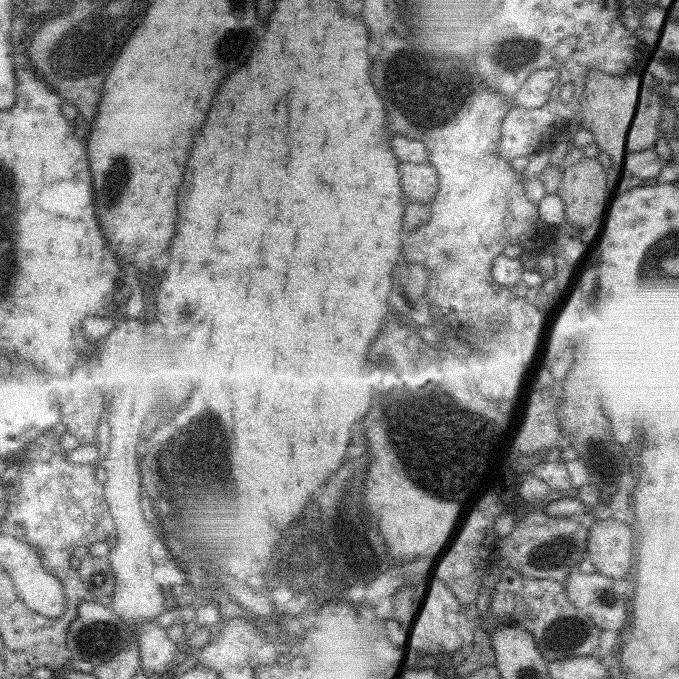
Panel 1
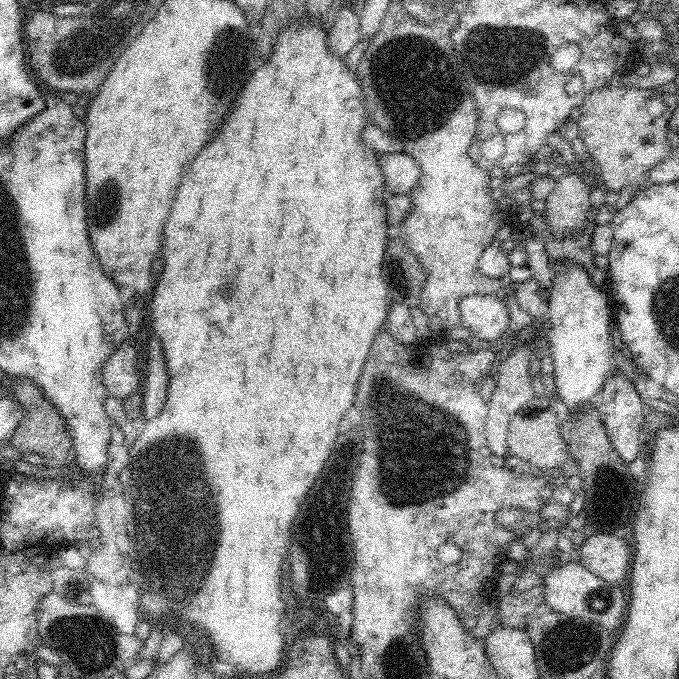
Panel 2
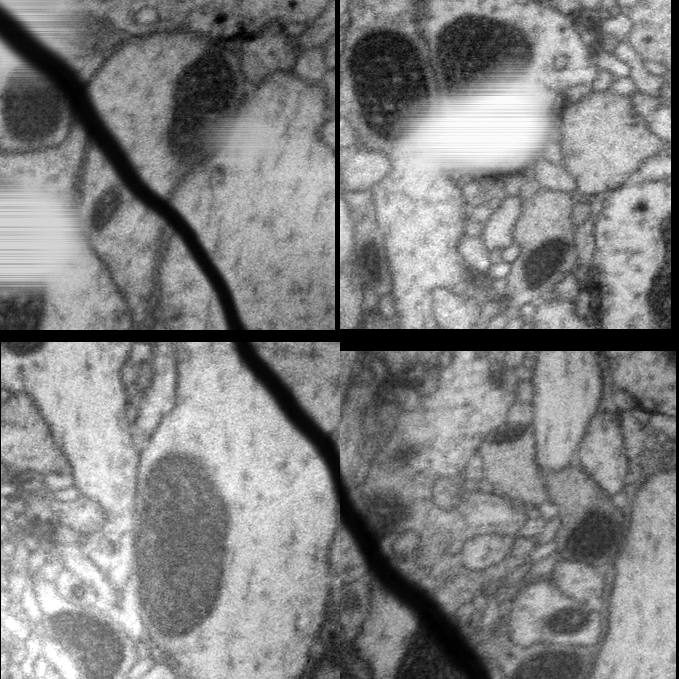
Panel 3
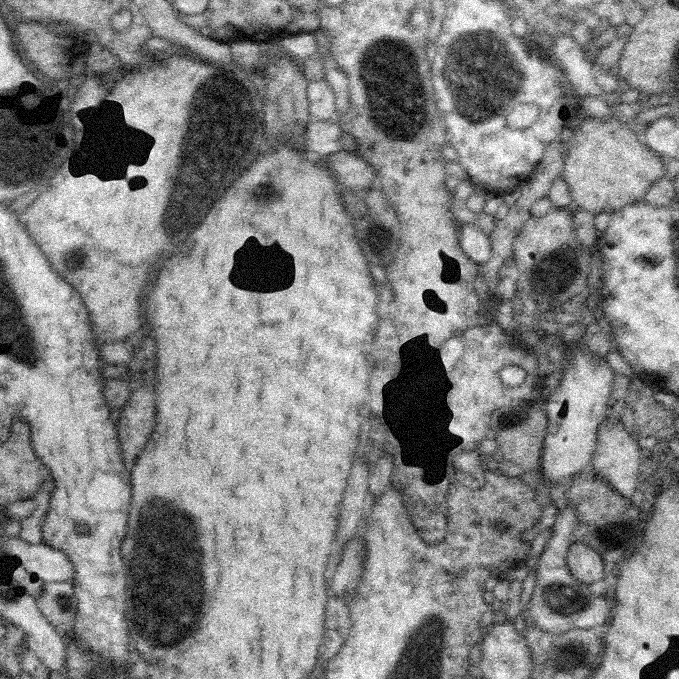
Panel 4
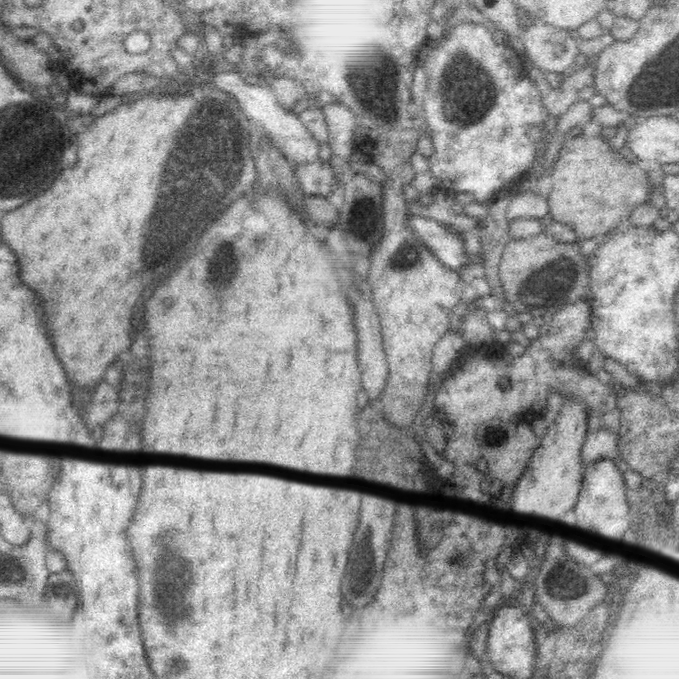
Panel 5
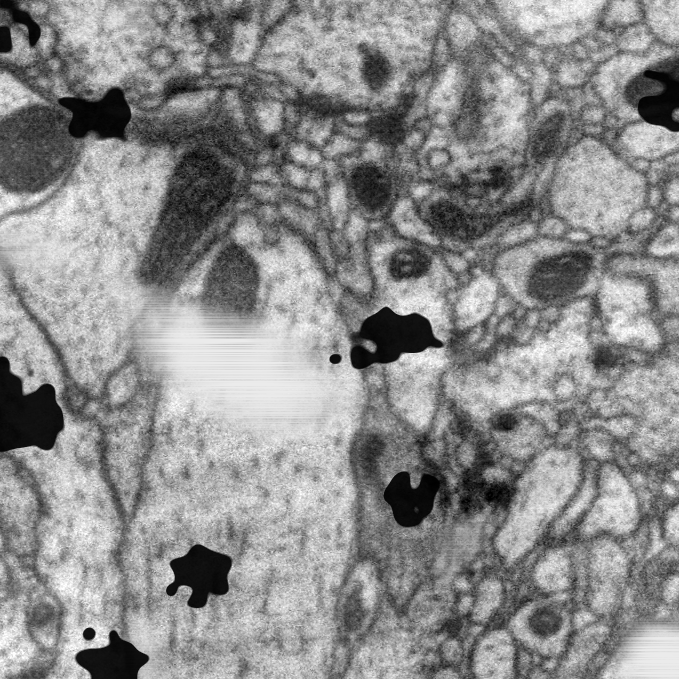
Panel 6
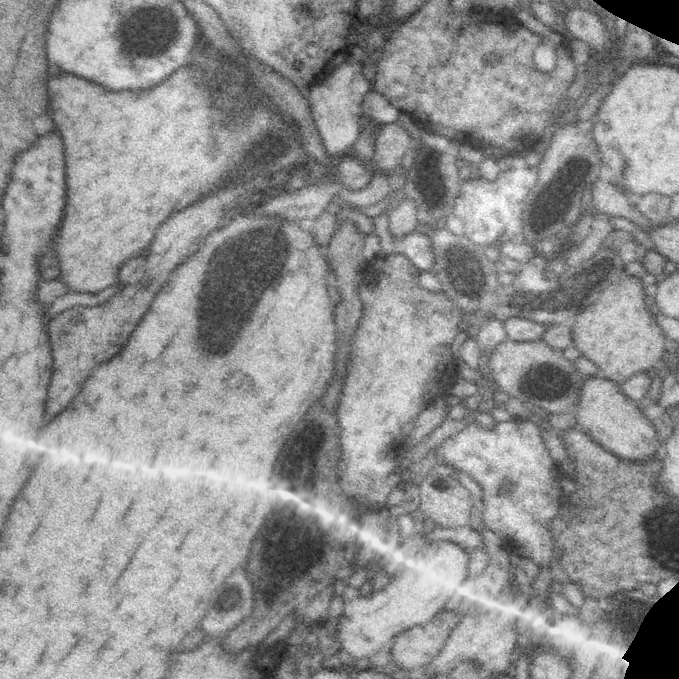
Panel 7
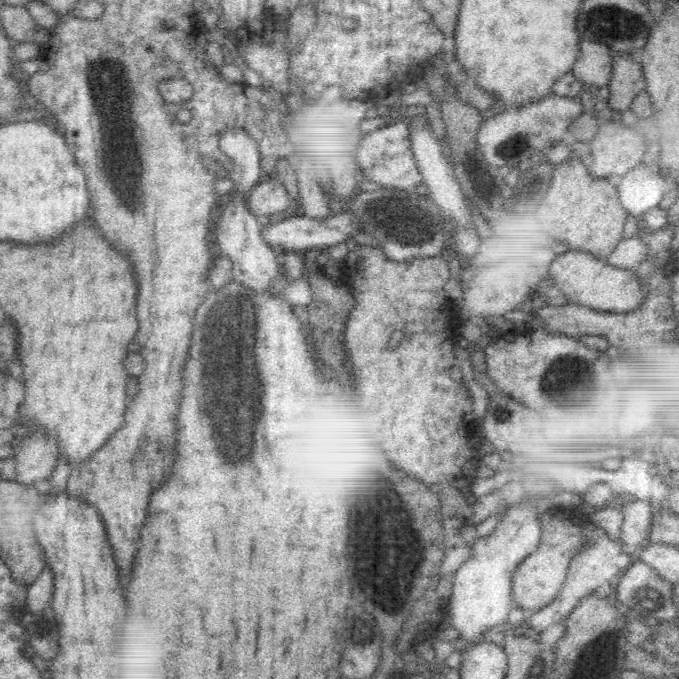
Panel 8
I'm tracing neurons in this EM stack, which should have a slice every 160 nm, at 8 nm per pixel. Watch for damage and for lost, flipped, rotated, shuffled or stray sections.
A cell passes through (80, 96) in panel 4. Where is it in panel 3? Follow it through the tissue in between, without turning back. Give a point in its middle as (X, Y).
(41, 309)

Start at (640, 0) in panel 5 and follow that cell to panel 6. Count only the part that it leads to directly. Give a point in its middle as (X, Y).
(625, 10)

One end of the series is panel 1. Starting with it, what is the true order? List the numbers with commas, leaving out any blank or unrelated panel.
1, 2, 3, 4, 5, 6, 7, 8

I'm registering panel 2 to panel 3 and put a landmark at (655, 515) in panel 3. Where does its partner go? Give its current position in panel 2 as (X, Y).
(669, 497)

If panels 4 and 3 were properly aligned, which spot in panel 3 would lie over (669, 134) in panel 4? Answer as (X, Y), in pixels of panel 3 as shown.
(659, 125)

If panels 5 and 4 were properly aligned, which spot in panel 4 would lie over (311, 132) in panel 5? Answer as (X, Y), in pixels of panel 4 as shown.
(319, 129)

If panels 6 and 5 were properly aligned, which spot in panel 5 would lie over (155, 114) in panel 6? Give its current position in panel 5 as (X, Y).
(147, 120)

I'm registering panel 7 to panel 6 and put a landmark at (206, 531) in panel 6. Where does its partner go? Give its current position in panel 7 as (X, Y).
(124, 447)

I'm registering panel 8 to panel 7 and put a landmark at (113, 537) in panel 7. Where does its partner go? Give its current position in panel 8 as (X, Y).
(224, 621)

